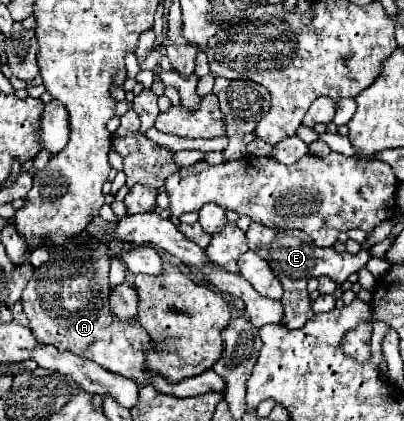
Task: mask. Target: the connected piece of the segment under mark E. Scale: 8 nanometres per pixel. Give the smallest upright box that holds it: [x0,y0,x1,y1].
[246,223,372,329]

